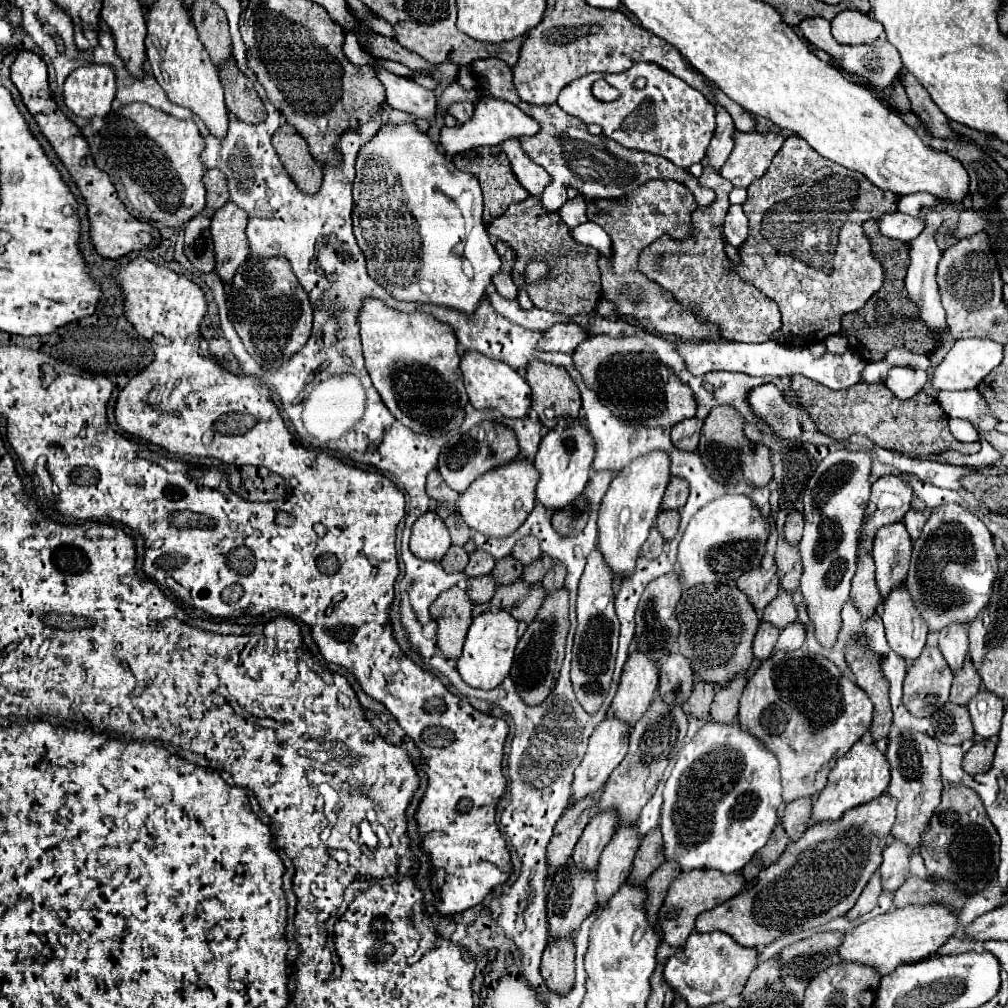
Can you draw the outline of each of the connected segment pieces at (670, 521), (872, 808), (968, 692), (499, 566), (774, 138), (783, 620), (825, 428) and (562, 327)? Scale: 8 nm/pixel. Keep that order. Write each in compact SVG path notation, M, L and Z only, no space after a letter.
M664 509L660 511L658 515L658 521L656 521L660 533L664 535L666 541L674 539L674 535L678 533L678 525L680 525L680 513L674 511L674 509Z
M884 793L868 801L868 805L846 811L836 821L810 825L798 841L786 847L774 865L758 873L736 897L698 915L696 931L724 931L740 945L762 949L788 933L810 931L834 917L846 915L882 863L882 851L888 843L894 817L896 799Z
M966 657L962 669L958 669L954 673L954 681L952 681L952 689L950 689L950 701L958 703L958 705L968 705L970 697L974 697L974 693L978 693L980 683L982 683L982 679L974 671L972 659Z
M506 555L500 561L496 561L496 565L492 569L492 577L494 577L496 585L510 585L510 583L518 581L520 575L522 575L522 563L518 559L514 559L512 555Z
M734 131L734 149L720 169L720 175L728 179L734 187L748 187L752 181L760 179L772 163L772 157L778 153L786 141L780 133L760 133L760 131Z
M780 591L776 599L764 609L764 621L770 621L774 625L780 625L784 629L788 623L798 619L798 609L794 603L794 595L790 591Z
M792 375L792 391L796 393L796 401L810 419L816 423L816 429L836 441L848 439L852 433L860 433L872 439L876 445L898 451L902 455L916 455L920 459L938 455L944 451L958 451L958 453L978 453L980 443L962 443L952 437L948 431L948 415L940 407L940 403L926 395L924 391L912 399L900 401L892 395L892 391L884 383L858 383L850 389L832 391L804 375Z
M558 323L544 333L542 349L572 353L582 339L586 339L586 331L578 323Z

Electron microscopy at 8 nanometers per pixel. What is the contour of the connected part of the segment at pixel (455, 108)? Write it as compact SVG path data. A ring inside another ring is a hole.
M460 101L460 103L452 103L450 107L448 107L448 113L452 115L452 117L456 117L456 121L458 123L466 123L468 119L470 119L470 113L472 113L474 109L472 109L472 105L470 103L466 103L466 101Z

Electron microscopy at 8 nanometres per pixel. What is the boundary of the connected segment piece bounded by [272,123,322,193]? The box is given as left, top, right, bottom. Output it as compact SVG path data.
M284 123L274 133L272 145L298 189L302 189L302 193L316 193L322 183L322 165L318 165L318 161L310 155L308 143L302 141L302 137L288 123Z

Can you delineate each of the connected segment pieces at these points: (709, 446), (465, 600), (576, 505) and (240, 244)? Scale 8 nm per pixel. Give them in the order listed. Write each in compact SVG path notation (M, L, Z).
M732 405L714 407L702 427L702 437L698 451L702 453L704 465L708 465L710 473L722 481L748 479L752 485L762 487L772 479L772 463L770 449L762 443L754 443L744 435L744 417Z
M450 587L436 599L434 607L430 607L438 623L438 647L446 659L456 661L462 655L464 639L472 623L472 607L474 603L460 587Z
M582 493L570 505L558 509L552 515L552 525L562 535L578 535L584 529L588 515L590 515L590 503Z
M226 203L220 207L212 217L212 237L214 237L214 251L216 251L216 273L222 277L224 283L234 277L234 269L246 261L250 247L246 239L246 225L248 213L240 209L236 203Z

